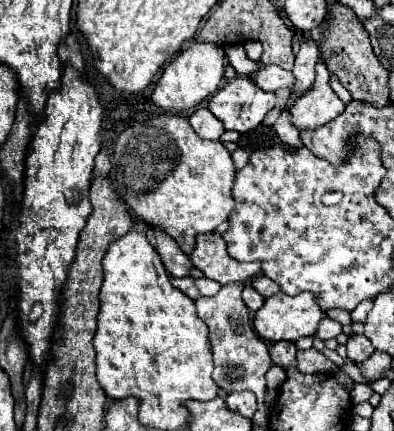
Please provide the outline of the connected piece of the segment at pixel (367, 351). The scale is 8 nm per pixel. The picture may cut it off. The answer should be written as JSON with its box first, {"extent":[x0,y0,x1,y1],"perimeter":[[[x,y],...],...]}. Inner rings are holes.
{"extent":[347,334,375,364],"perimeter":[[[359,334],[359,336],[349,336],[349,342],[347,342],[347,358],[351,358],[353,362],[357,362],[357,364],[361,364],[361,362],[365,362],[371,354],[375,352],[375,348],[373,348],[373,344],[369,342],[369,338],[365,338],[363,334]]]}

